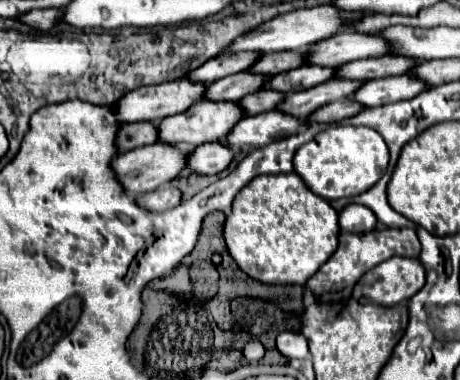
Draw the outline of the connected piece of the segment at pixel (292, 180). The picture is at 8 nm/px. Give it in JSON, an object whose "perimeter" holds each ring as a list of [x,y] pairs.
{"perimeter":[[[295,172],[265,174],[257,176],[257,180],[251,180],[235,196],[233,210],[225,220],[225,240],[229,254],[247,276],[265,284],[305,284],[309,276],[313,276],[317,268],[325,264],[325,260],[329,260],[329,256],[337,250],[339,232],[337,212],[333,206],[325,198],[313,194]]]}

